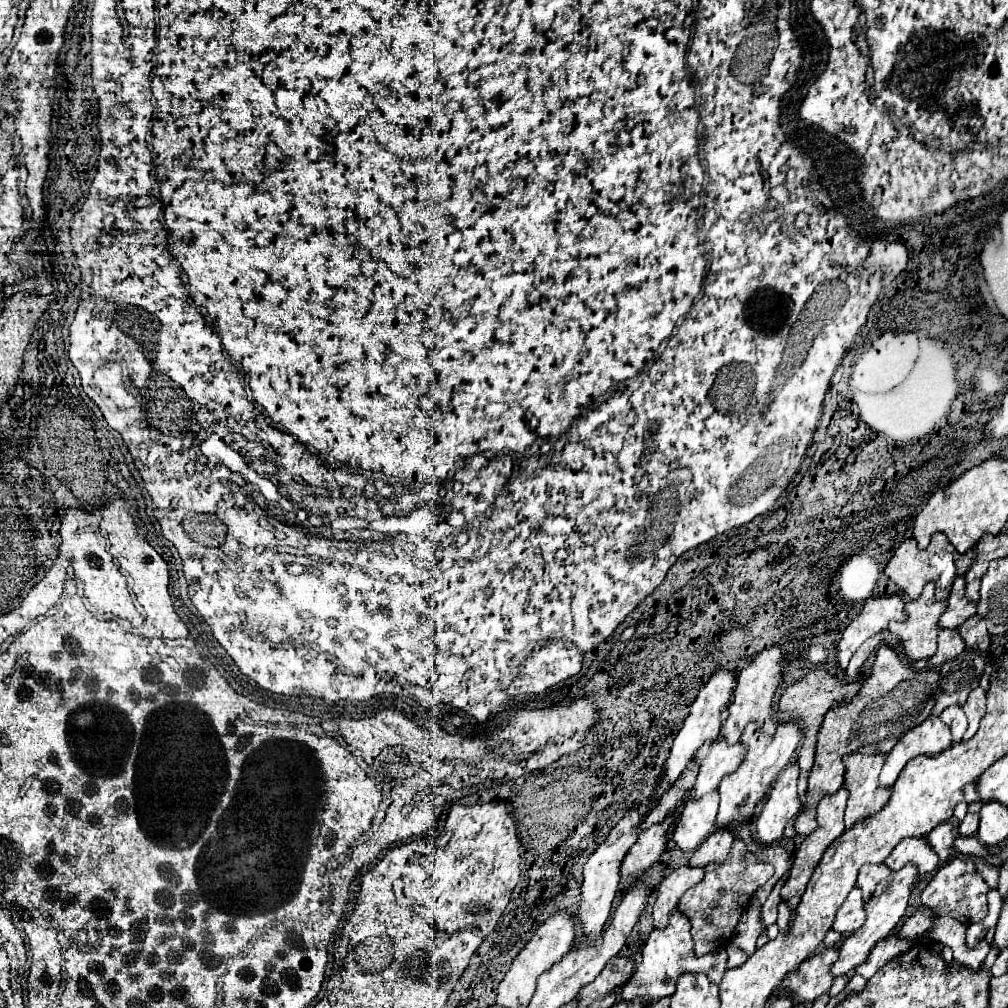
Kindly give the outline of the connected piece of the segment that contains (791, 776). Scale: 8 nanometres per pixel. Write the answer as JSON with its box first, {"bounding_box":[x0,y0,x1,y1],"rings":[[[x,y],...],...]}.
{"bounding_box":[756,764,800,844],"rings":[[[790,764],[780,776],[778,782],[774,784],[770,798],[766,800],[758,820],[756,820],[756,830],[758,830],[758,840],[762,844],[774,844],[776,840],[782,838],[786,824],[798,814],[800,810],[800,800],[796,792],[796,780],[798,780],[798,766]]]}

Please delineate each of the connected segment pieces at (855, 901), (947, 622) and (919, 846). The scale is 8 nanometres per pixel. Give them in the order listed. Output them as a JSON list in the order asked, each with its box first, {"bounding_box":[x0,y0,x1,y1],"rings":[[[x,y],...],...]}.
[{"bounding_box":[832,886,864,934],"rings":[[[854,886],[852,892],[848,894],[848,898],[844,900],[844,904],[840,906],[832,928],[842,934],[850,934],[850,932],[858,930],[858,926],[862,926],[862,922],[864,922],[862,890],[858,890],[858,886]]]},{"bounding_box":[938,576,976,628],"rings":[[[958,576],[954,580],[952,592],[948,596],[948,608],[938,620],[940,628],[958,628],[964,620],[968,620],[970,616],[976,614],[976,606],[970,600],[966,600],[966,596],[964,596],[964,586],[966,586],[964,576]]]},{"bounding_box":[884,836,938,878],"rings":[[[926,836],[920,838],[904,838],[892,854],[884,860],[884,864],[890,864],[892,870],[900,870],[906,864],[916,864],[918,872],[924,872],[924,878],[934,874],[938,866],[938,854],[928,844]]]}]

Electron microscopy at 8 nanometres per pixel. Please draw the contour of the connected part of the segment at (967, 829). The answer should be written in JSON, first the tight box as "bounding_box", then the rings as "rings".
{"bounding_box":[958,802,982,836],"rings":[[[974,802],[968,806],[968,812],[966,812],[966,818],[960,822],[958,830],[960,830],[960,836],[974,836],[976,830],[978,830],[978,810],[982,808],[980,802]]]}

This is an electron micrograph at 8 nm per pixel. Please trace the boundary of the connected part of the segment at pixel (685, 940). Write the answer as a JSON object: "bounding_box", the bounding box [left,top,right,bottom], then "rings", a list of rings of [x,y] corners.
{"bounding_box":[620,910,728,1002],"rings":[[[674,910],[674,914],[668,920],[668,926],[664,930],[652,930],[652,934],[648,936],[646,946],[642,950],[642,960],[636,966],[632,978],[624,984],[620,998],[624,1002],[634,1002],[636,998],[658,1000],[662,996],[672,996],[678,978],[682,974],[696,974],[696,972],[706,974],[712,984],[718,984],[722,972],[726,970],[726,958],[728,958],[726,952],[716,952],[714,956],[696,958],[692,936],[690,936],[690,922],[684,918],[684,914],[678,914],[678,910]]]}

